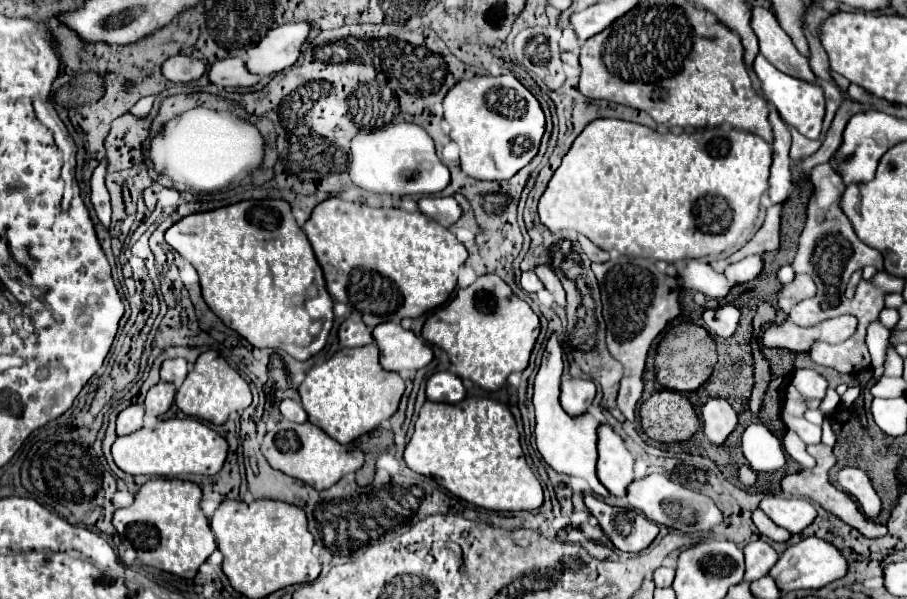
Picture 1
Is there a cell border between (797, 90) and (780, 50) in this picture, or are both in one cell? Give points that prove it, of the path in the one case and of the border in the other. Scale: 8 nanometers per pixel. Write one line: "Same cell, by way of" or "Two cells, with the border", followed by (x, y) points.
Two cells, with the border (759, 53), (780, 72), (800, 80), (805, 80), (806, 82), (817, 83)

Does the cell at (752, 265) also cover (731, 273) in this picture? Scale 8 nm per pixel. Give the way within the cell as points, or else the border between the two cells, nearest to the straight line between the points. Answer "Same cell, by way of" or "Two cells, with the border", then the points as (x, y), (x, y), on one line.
Same cell, by way of (741, 268)

